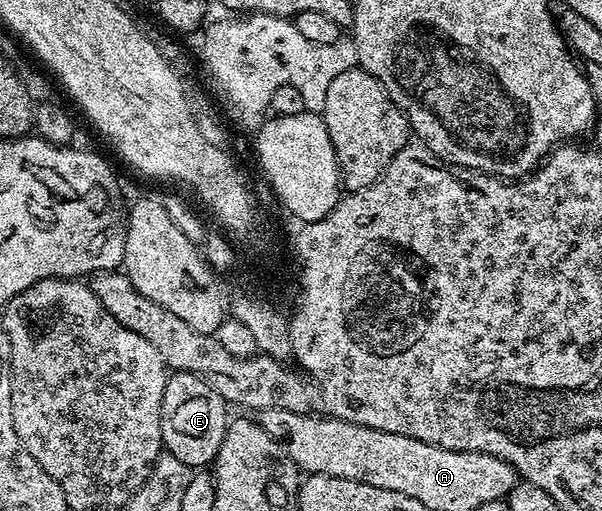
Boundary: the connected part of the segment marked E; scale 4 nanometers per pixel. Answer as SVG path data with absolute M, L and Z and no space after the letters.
M172 371L166 381L166 393L162 393L162 437L160 442L167 454L178 457L187 467L204 469L215 464L216 454L228 432L229 404L202 377L185 371Z

